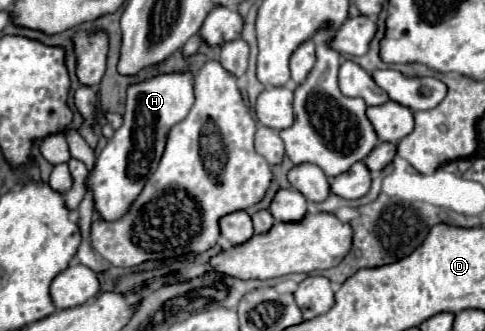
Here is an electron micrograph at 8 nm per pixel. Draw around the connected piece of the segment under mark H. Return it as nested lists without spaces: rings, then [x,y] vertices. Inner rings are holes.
[[[189,73],[159,75],[127,89],[123,125],[109,139],[109,143],[97,157],[95,167],[85,179],[85,187],[93,193],[95,211],[103,219],[117,221],[129,211],[129,205],[133,205],[133,201],[139,197],[147,177],[157,169],[157,163],[163,155],[167,131],[187,117],[191,105],[193,77]]]

